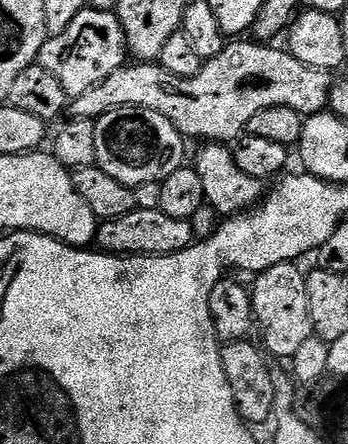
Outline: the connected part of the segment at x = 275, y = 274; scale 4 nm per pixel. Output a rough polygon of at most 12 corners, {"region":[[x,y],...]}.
{"region":[[277,263],[250,286],[262,348],[293,358],[313,335],[307,273]]}

